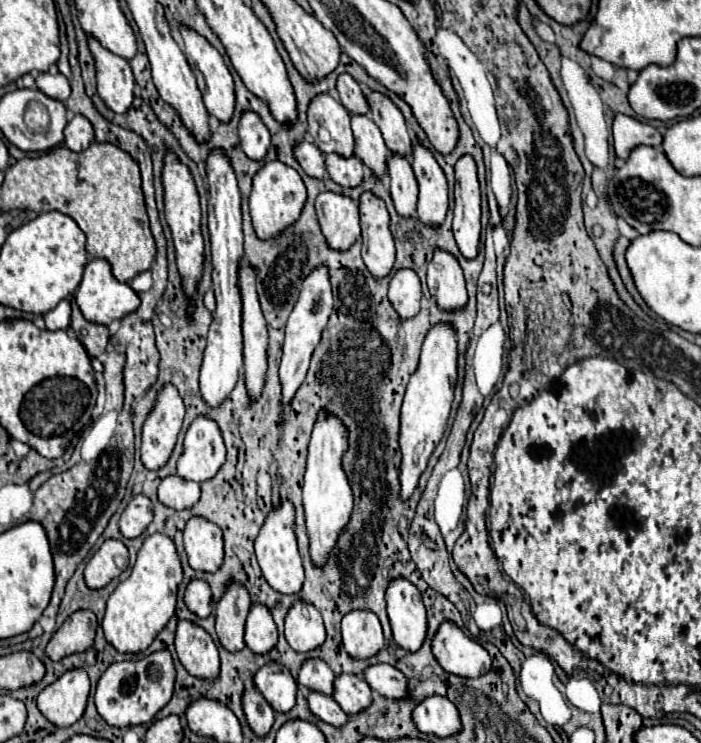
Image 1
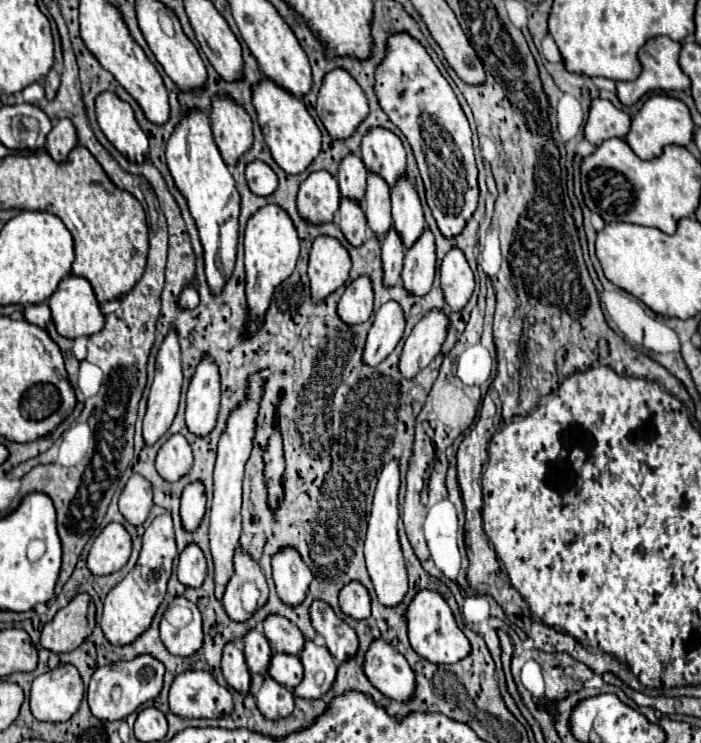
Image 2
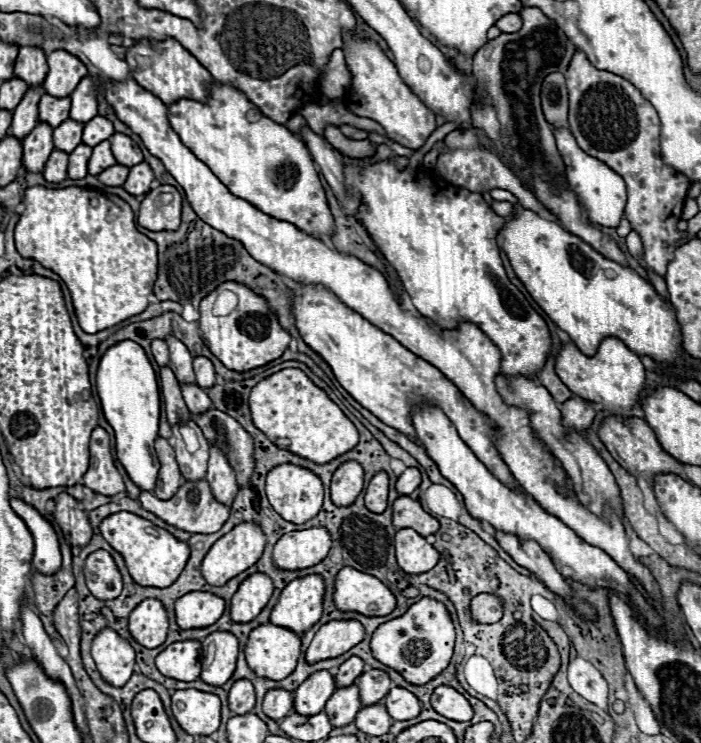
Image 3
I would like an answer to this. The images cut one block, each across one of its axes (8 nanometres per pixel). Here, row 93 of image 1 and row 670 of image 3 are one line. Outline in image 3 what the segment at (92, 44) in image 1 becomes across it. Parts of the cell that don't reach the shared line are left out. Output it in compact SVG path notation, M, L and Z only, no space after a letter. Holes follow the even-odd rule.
M102 630L94 638L92 658L100 676L114 688L122 688L134 674L134 650L114 630Z

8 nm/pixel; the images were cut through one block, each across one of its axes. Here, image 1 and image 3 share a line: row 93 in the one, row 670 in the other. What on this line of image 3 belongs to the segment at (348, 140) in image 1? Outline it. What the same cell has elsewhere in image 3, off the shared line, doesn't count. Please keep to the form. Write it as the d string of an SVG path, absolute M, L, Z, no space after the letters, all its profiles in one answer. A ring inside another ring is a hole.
M322 670L306 678L294 692L294 712L300 716L314 716L324 710L326 700L334 694L336 684L330 672Z

